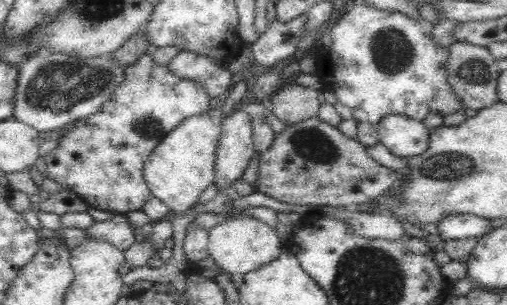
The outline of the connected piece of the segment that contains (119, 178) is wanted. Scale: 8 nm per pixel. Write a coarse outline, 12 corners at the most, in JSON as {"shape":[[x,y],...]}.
{"shape":[[149,52],[45,156],[90,207],[142,210],[145,160],[209,111]]}

